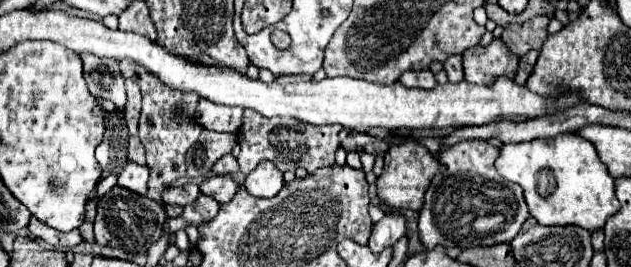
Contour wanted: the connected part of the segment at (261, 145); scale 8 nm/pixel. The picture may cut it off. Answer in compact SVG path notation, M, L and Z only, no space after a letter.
M244 110L244 124L238 130L238 142L242 152L238 154L238 164L244 174L252 172L258 162L270 160L280 168L280 172L306 168L310 174L318 168L334 164L334 152L340 146L338 132L342 130L340 124L332 126L310 126L302 124L300 120L290 118L264 118L254 110Z

